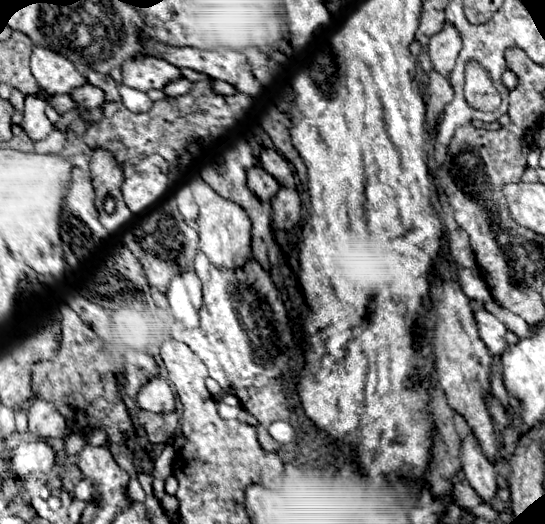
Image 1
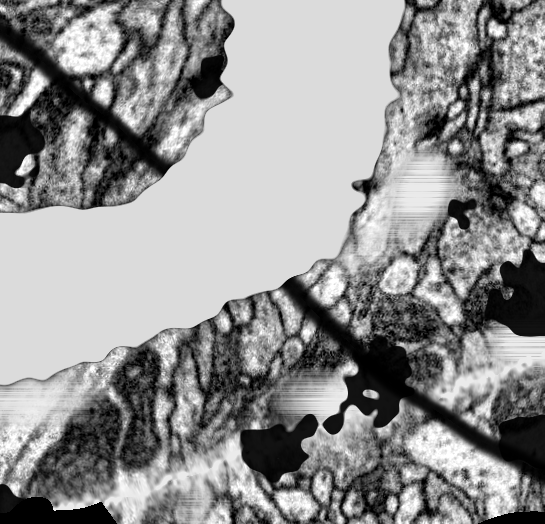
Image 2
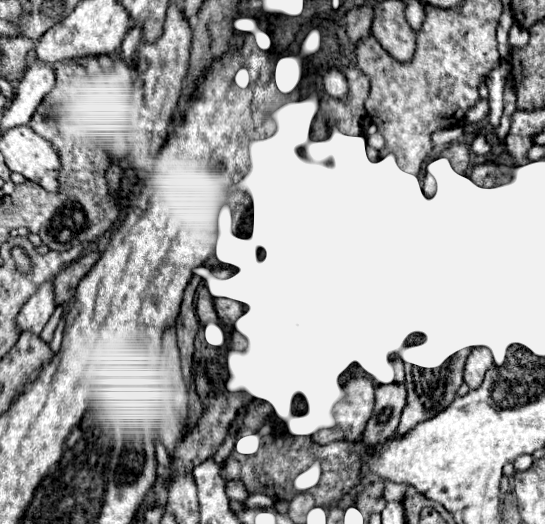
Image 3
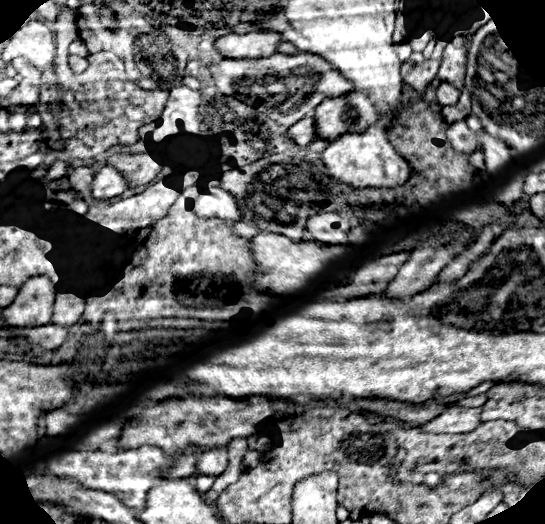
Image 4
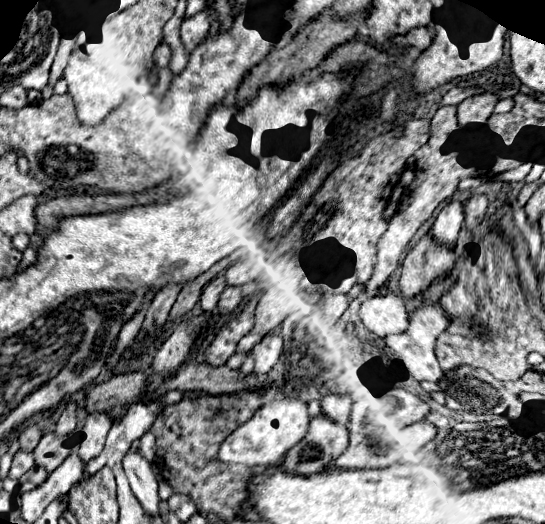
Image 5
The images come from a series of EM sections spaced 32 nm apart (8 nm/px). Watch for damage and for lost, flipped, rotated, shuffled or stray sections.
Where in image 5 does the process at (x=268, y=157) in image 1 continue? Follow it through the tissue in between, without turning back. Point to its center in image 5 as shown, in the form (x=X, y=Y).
(x=213, y=291)

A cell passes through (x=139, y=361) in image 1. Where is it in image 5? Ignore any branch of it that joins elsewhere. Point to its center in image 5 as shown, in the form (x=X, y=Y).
(x=425, y=262)

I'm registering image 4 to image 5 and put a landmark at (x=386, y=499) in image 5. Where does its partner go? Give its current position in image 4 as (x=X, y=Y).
(x=331, y=28)

